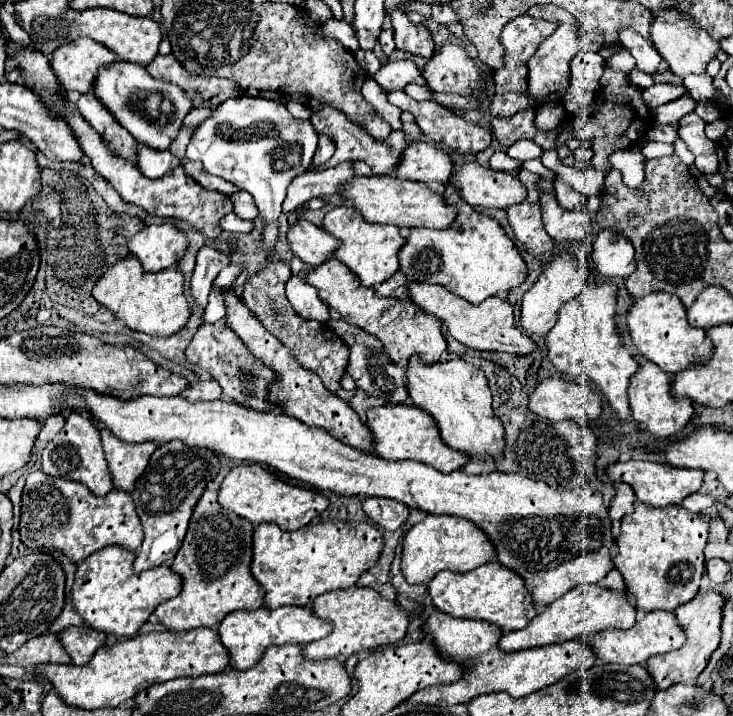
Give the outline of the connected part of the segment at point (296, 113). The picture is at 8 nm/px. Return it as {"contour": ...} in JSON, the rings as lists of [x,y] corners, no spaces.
{"contour":[[[289,101],[286,104],[288,111],[297,119],[307,120],[311,117],[311,108],[298,101]]]}

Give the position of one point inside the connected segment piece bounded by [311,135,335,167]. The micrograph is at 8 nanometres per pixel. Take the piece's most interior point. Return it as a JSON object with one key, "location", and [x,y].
{"location":[326,148]}

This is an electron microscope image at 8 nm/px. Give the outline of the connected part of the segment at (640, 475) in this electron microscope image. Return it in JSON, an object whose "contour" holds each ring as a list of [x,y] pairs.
{"contour":[[[631,459],[627,463],[609,465],[607,475],[613,481],[621,479],[623,483],[629,483],[641,503],[651,505],[651,507],[667,507],[667,505],[681,503],[691,493],[697,493],[703,485],[705,471],[701,471],[701,469],[681,469],[681,467],[673,467],[673,465],[667,465],[667,463]]]}

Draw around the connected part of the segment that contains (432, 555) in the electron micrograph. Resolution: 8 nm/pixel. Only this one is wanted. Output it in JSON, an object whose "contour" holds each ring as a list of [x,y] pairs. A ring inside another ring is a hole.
{"contour":[[[427,515],[421,523],[413,525],[405,537],[401,571],[407,583],[425,583],[431,581],[439,571],[465,573],[487,561],[495,559],[495,547],[485,533],[479,533],[479,527],[463,517],[449,515]]]}

